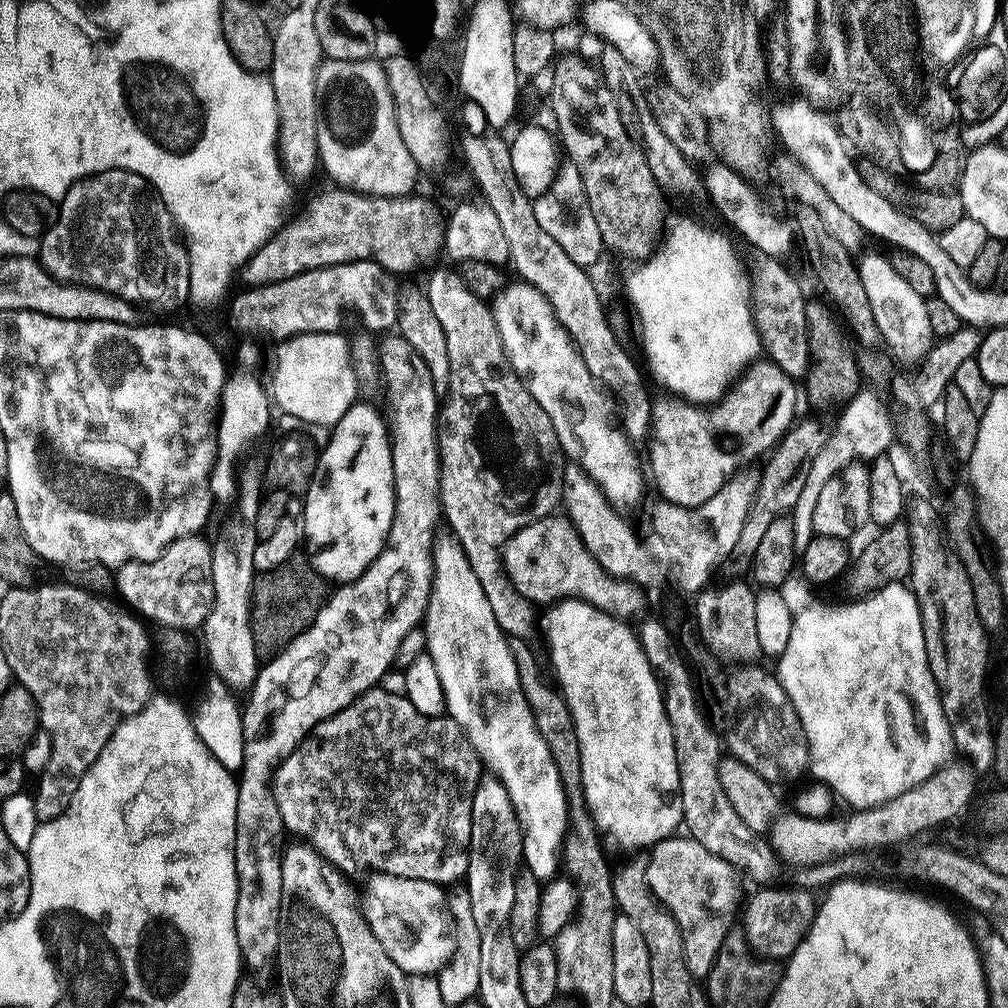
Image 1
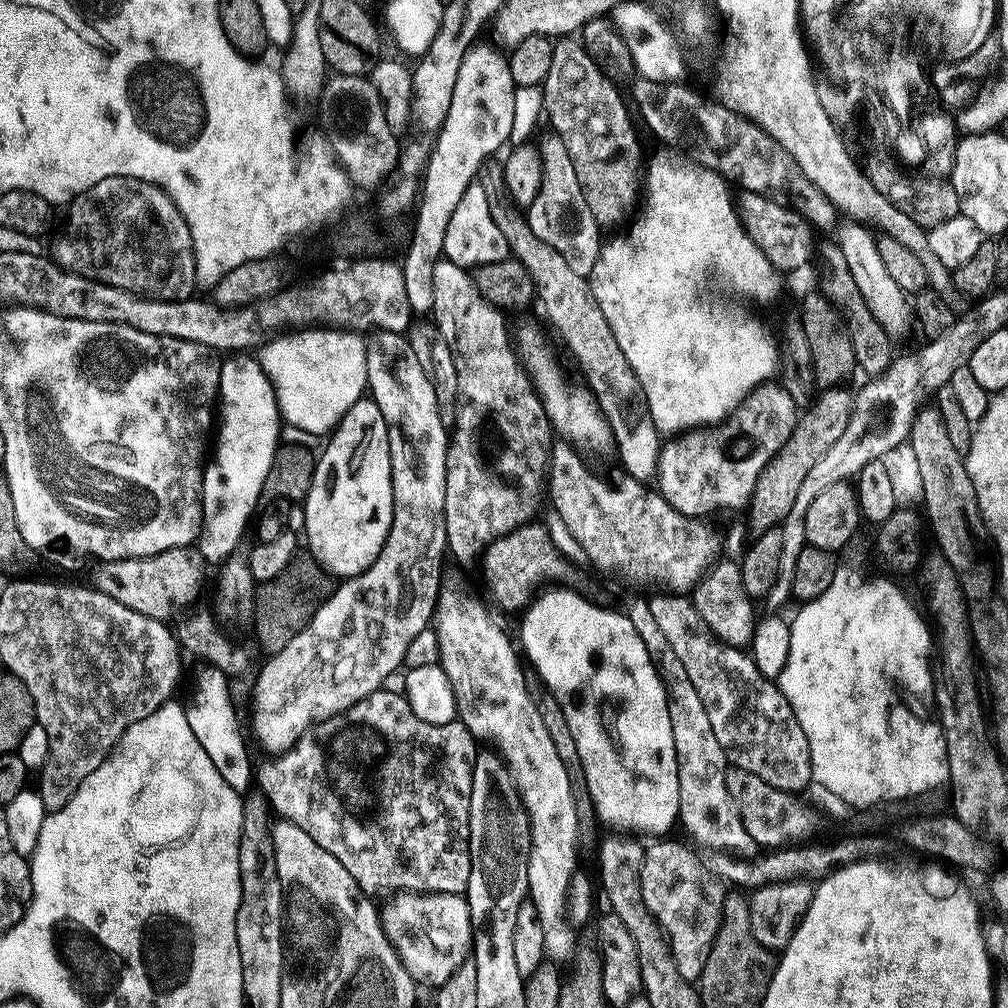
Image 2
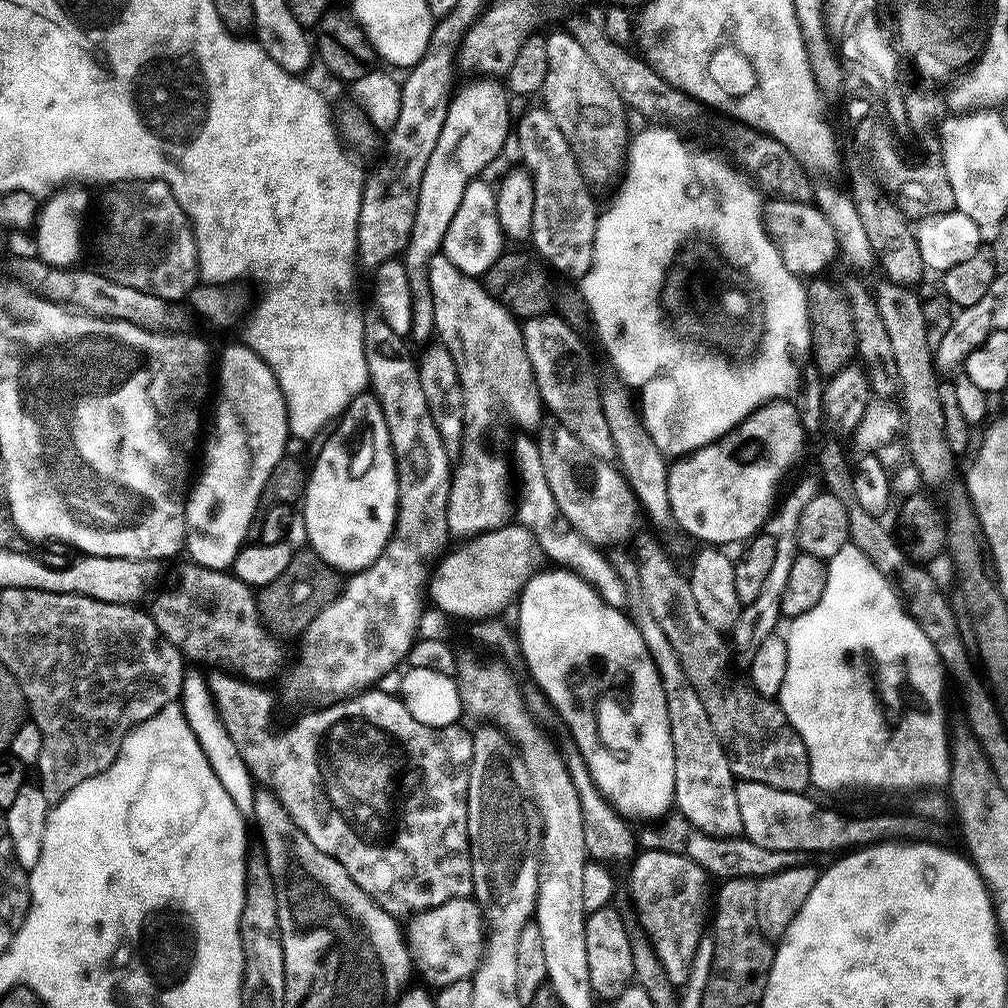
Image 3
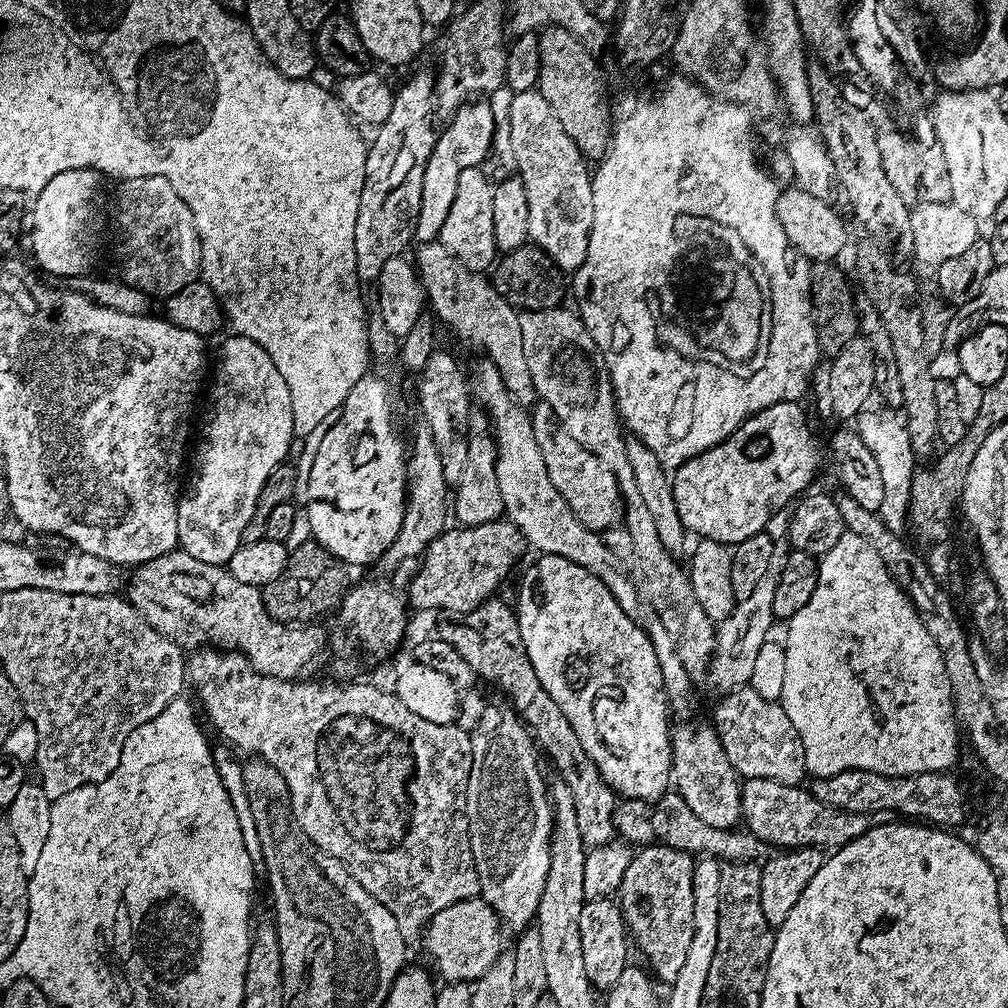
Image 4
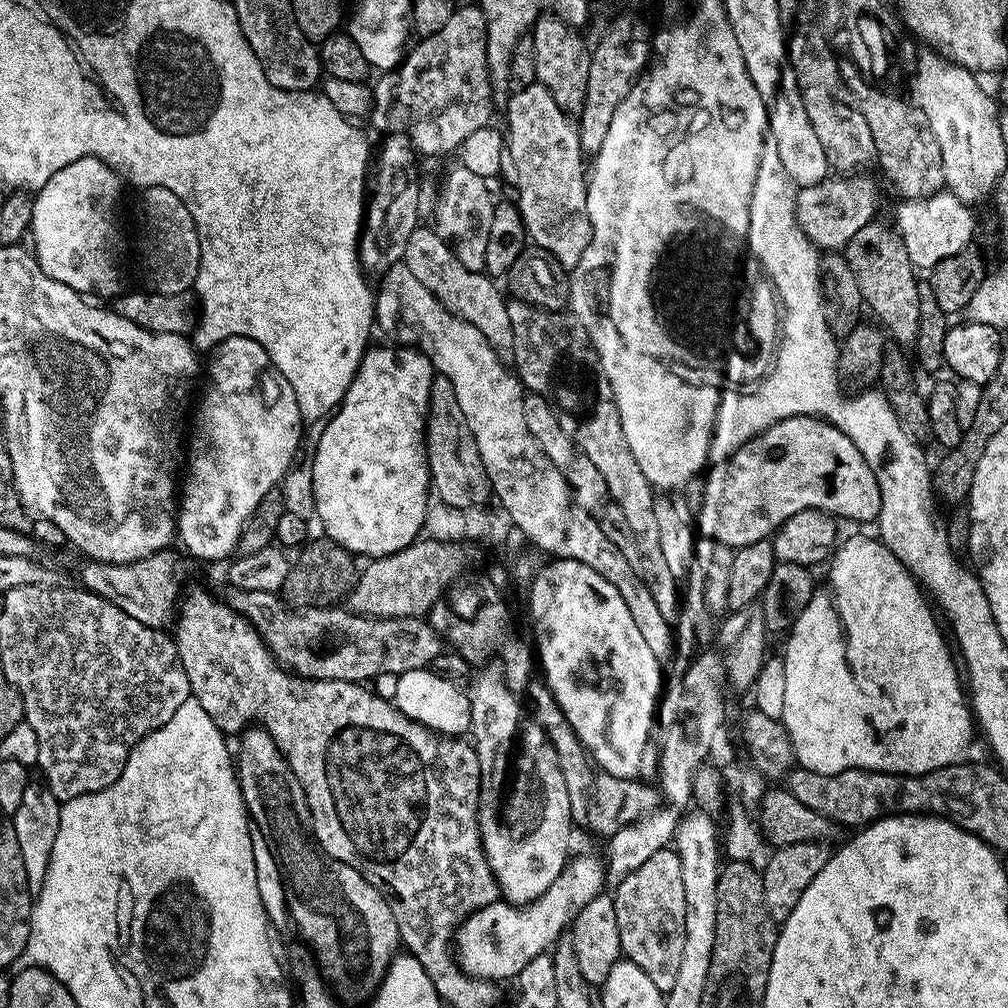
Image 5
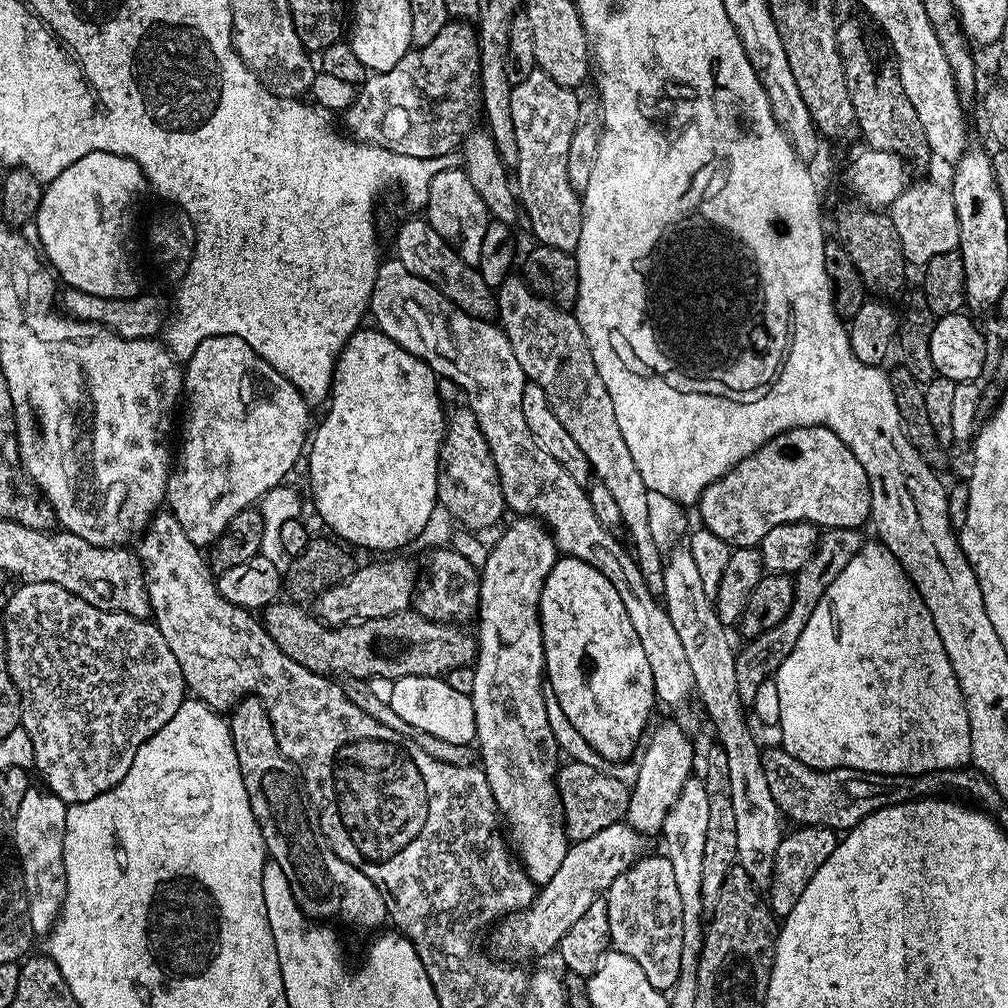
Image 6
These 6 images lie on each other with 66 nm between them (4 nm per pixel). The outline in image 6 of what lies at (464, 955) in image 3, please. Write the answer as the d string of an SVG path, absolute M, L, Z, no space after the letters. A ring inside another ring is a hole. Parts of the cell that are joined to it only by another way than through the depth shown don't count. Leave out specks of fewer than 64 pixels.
M619 822L606 826L592 838L573 843L566 858L562 858L562 866L558 866L554 878L550 878L550 882L543 884L535 893L532 903L499 923L495 955L505 956L500 958L508 961L520 960L523 956L544 956L551 948L553 951L574 922L590 908L590 904L607 893L614 878L636 863L641 855L640 841L642 836L639 832L626 822Z

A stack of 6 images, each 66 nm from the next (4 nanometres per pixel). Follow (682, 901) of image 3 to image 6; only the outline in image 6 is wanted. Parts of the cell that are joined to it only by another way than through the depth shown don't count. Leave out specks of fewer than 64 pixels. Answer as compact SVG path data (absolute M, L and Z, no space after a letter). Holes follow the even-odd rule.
M646 856L637 859L608 887L608 939L615 951L634 958L642 966L650 986L667 993L678 982L682 966L682 901L668 857Z

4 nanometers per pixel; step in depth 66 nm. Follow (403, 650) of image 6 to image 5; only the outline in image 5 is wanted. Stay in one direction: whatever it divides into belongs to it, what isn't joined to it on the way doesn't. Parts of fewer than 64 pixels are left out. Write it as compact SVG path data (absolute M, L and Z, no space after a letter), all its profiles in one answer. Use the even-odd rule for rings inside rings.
M237 589L229 593L226 603L252 624L265 647L276 659L277 665L291 672L293 676L304 676L308 680L344 680L347 676L356 676L361 682L372 682L382 674L400 676L403 672L428 668L432 660L438 658L442 652L440 636L424 618L358 616L340 606L301 610L285 604L274 592L246 592Z

